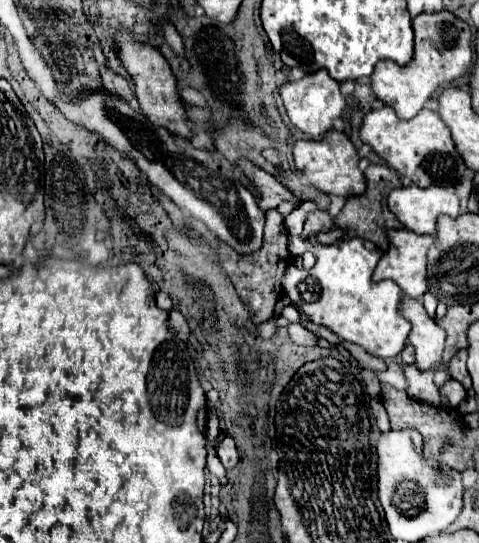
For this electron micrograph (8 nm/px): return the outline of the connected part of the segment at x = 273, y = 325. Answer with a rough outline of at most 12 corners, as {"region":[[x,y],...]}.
{"region":[[283,316],[270,318],[258,324],[262,338],[272,338],[278,328],[287,327],[289,321]]}

